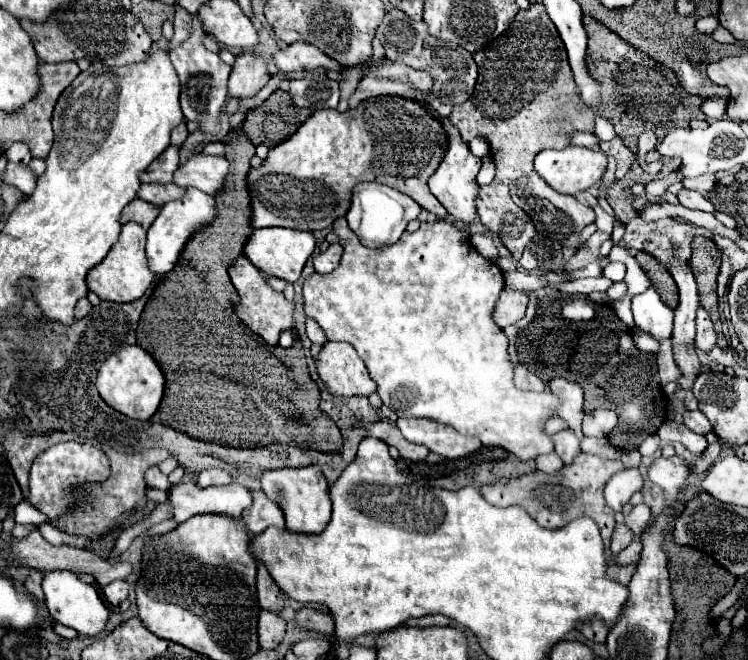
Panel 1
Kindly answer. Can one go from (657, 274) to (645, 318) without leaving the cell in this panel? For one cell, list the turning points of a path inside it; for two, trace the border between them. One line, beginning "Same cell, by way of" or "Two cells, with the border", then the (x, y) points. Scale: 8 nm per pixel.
Two cells, with the border (651, 286), (656, 288), (662, 301), (673, 310)

